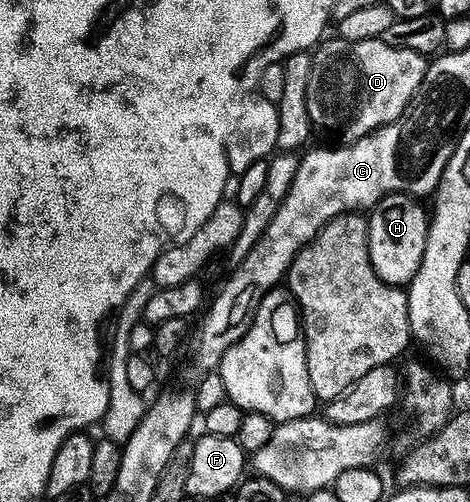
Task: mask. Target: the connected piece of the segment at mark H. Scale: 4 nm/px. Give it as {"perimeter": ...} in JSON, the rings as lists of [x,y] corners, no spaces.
{"perimeter":[[[392,192],[384,196],[374,208],[370,209],[367,221],[367,245],[369,258],[373,262],[373,270],[386,284],[406,286],[417,274],[421,266],[421,258],[425,254],[427,241],[427,225],[429,212],[422,208],[420,201],[414,196],[402,192]]]}

